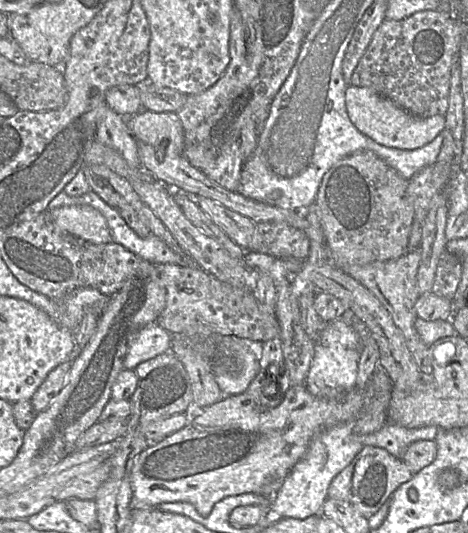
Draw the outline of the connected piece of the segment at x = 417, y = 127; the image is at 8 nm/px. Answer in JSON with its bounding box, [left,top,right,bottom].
[345,85,445,149]

